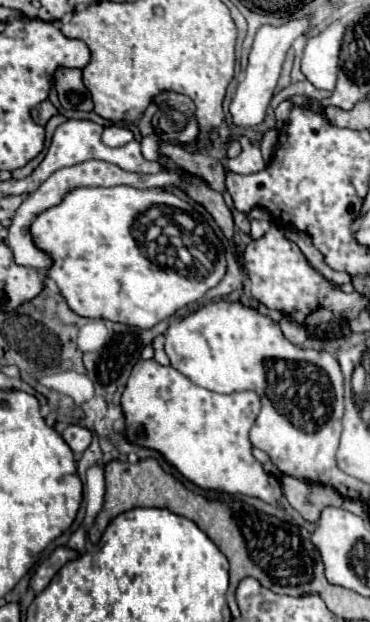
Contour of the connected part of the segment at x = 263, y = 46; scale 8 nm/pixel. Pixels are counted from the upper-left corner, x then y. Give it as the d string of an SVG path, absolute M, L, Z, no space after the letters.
M295 19L289 21L287 25L281 27L271 27L271 25L263 25L253 41L253 49L249 53L249 65L245 71L245 79L237 85L237 95L229 107L231 117L233 117L233 125L237 127L255 127L265 119L265 111L271 103L279 73L281 73L281 65L285 61L285 55L291 47L291 41L295 41L295 37L303 35L303 31L307 29L307 19Z

